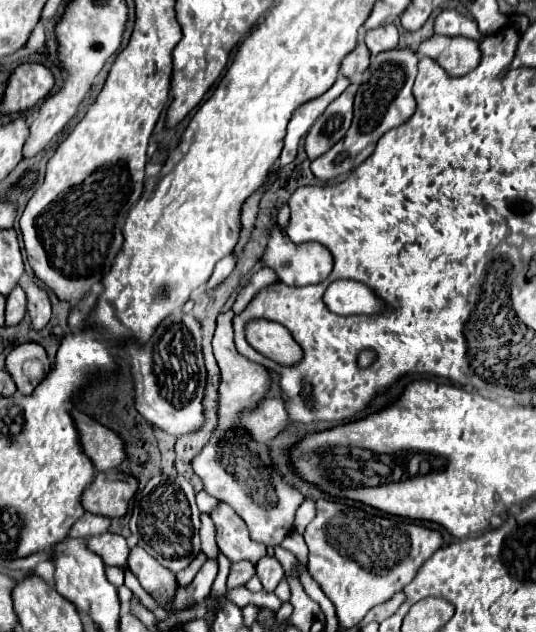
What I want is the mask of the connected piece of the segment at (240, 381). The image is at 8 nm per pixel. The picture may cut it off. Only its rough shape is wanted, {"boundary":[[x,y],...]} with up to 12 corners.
{"boundary":[[217,317],[219,427],[193,469],[205,491],[277,547],[303,495],[273,471],[239,415],[269,389]]}

